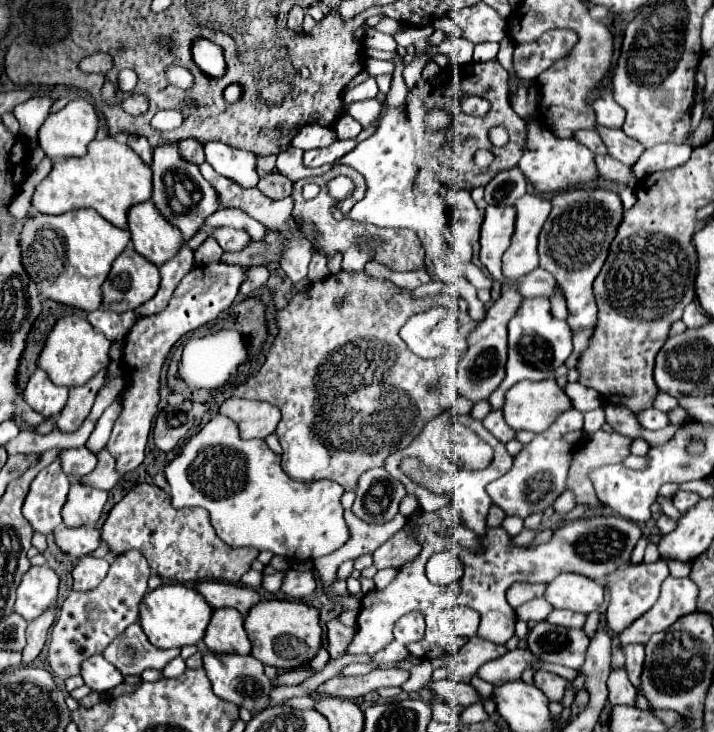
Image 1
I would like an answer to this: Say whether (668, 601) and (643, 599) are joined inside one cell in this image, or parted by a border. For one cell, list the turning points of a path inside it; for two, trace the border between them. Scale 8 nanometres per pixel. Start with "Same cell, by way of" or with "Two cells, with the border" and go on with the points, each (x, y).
Two cells, with the border (617, 636), (654, 606), (654, 603), (658, 600), (662, 583), (670, 576)

